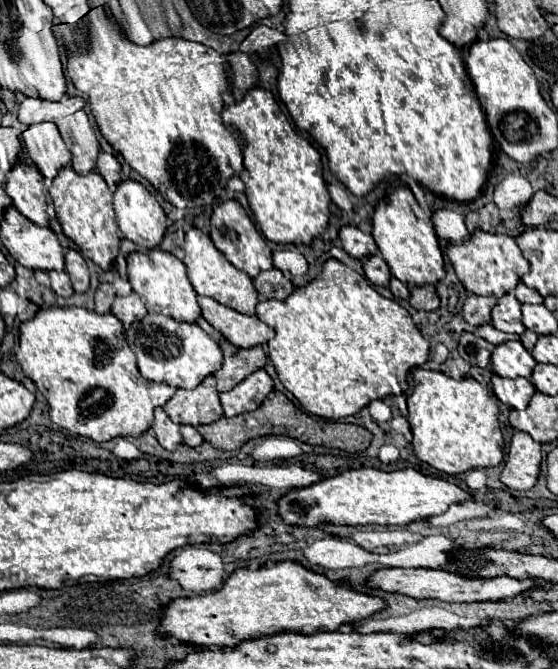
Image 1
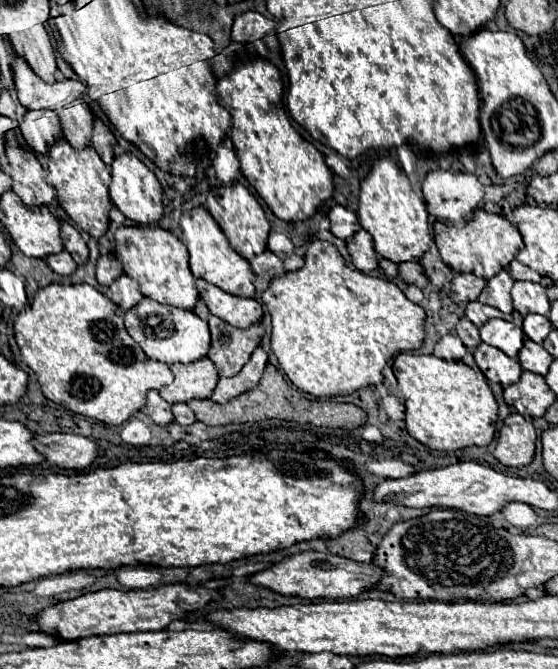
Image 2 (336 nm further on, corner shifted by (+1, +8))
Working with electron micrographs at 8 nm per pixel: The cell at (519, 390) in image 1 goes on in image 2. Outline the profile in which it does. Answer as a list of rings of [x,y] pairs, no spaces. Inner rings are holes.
[[[481,343],[481,347],[477,347],[477,351],[473,351],[475,363],[477,367],[483,371],[483,375],[489,381],[501,383],[503,387],[517,383],[521,377],[521,365],[517,359],[507,357],[503,351],[499,351],[497,347],[491,347],[487,343]]]

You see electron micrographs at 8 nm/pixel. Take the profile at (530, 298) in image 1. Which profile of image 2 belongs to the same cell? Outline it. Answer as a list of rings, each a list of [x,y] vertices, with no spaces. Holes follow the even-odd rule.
[[[511,261],[509,273],[511,273],[511,277],[517,279],[517,281],[535,281],[535,283],[541,281],[541,275],[539,275],[537,271],[529,269],[527,265],[523,265],[523,263],[519,263],[519,261]]]

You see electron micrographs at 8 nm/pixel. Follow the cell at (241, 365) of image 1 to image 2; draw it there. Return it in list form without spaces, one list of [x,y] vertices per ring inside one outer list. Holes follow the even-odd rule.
[[[199,299],[195,309],[193,309],[201,319],[209,323],[211,331],[211,349],[209,349],[209,359],[215,363],[219,375],[223,377],[233,377],[241,371],[241,367],[249,361],[253,349],[259,345],[263,337],[263,327],[259,323],[239,329],[233,327],[219,317],[215,317],[207,305]]]

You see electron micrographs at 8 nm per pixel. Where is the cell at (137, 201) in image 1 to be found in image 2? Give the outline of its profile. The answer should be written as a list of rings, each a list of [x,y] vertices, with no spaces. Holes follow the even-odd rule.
[[[123,153],[115,157],[115,161],[111,163],[111,175],[113,175],[113,181],[109,185],[111,201],[121,209],[121,213],[127,219],[139,225],[151,225],[163,217],[163,187],[157,181],[155,173],[147,169],[135,155]]]

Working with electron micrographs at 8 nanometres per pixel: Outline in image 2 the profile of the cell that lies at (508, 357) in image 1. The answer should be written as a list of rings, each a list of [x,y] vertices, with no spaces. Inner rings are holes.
[[[489,319],[481,327],[481,339],[487,345],[501,349],[509,357],[517,357],[519,349],[523,347],[523,331],[505,319]]]

